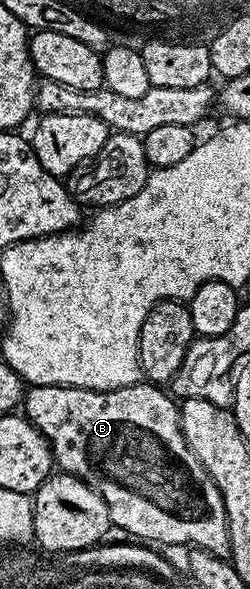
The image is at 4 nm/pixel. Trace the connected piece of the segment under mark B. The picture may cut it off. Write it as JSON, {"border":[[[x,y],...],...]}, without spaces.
{"border":[[[138,384],[127,388],[119,388],[118,390],[84,390],[78,386],[29,386],[23,399],[23,414],[24,417],[29,419],[29,423],[49,441],[49,447],[53,450],[53,461],[56,469],[60,473],[73,474],[77,478],[82,478],[108,505],[108,516],[112,527],[116,529],[118,527],[133,535],[130,537],[145,542],[159,542],[167,546],[191,543],[205,549],[205,552],[208,552],[210,557],[222,560],[228,559],[231,556],[230,540],[222,493],[219,492],[219,488],[203,468],[203,464],[199,464],[195,452],[191,452],[191,448],[183,436],[181,431],[181,411],[178,403],[168,393],[165,395],[161,390],[164,389],[157,384]]]}

